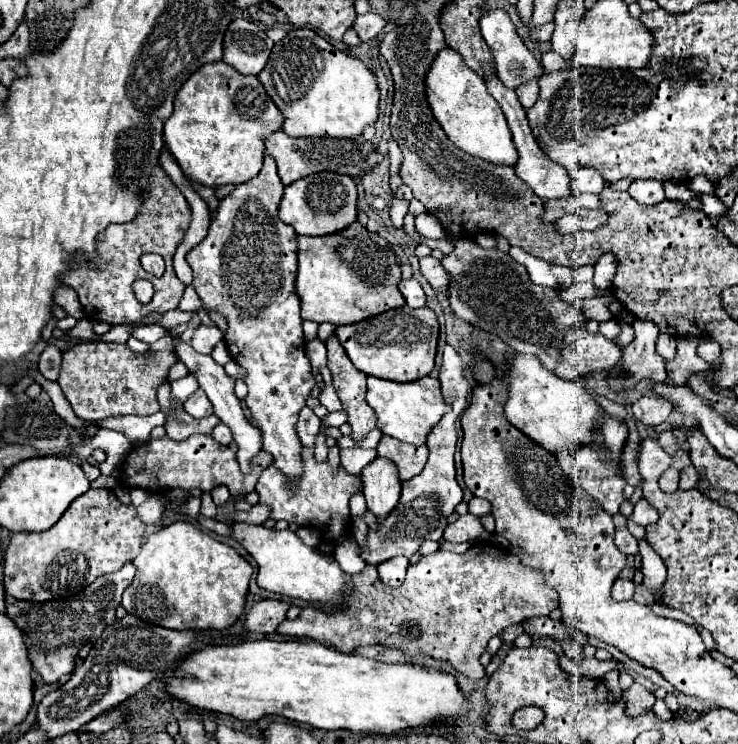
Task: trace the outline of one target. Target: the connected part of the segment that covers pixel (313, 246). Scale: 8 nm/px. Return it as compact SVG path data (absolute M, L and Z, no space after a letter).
M358 221L350 227L324 237L296 237L298 241L298 275L296 293L302 303L302 319L314 323L350 325L388 309L402 307L398 291L400 265L384 237L370 233Z

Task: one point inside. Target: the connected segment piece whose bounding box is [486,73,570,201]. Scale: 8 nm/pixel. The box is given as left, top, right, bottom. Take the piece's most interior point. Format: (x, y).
(549, 181)

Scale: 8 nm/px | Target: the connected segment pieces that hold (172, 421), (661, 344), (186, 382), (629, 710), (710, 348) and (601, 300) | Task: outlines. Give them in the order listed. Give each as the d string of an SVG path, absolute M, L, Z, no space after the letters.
M176 409L174 415L168 417L164 429L166 429L166 435L170 439L184 441L194 433L206 433L206 435L212 433L212 429L218 423L220 423L220 419L216 415L210 415L210 417L204 417L204 419L194 419L184 409Z
M660 333L656 340L655 346L658 354L665 361L670 361L670 359L675 359L676 347L677 347L676 337L667 333Z
M190 373L184 379L170 381L170 389L172 389L172 403L182 403L184 405L186 399L198 389L198 383L196 383L196 377Z
M634 683L628 691L624 691L624 701L626 701L626 715L634 719L640 715L646 715L652 709L656 697L640 683Z
M702 338L700 345L697 347L697 355L702 357L706 363L716 363L720 357L720 345L711 338Z
M604 293L602 297L583 300L579 308L586 319L594 319L598 323L604 323L604 321L614 319L614 315L608 309L612 301L616 301L616 295L614 293Z

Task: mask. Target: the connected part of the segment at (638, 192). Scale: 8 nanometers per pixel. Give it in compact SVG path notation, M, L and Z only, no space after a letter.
M644 179L644 181L634 181L628 189L628 193L642 205L652 207L658 205L666 199L664 195L664 187L660 181L652 181L652 179Z

